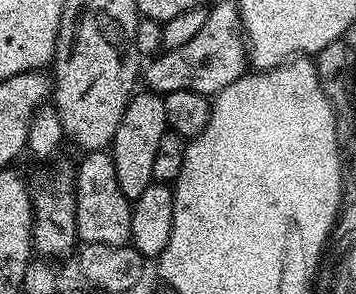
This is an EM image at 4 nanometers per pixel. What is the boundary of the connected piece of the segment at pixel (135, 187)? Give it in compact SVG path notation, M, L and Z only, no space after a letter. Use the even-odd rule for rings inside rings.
M149 89L139 90L130 96L130 102L124 109L124 117L120 117L120 129L116 129L112 144L116 181L120 181L120 193L124 193L126 199L138 199L140 193L144 193L144 189L148 189L154 182L152 165L156 161L156 148L160 145L160 137L164 137L166 130L168 128L163 96Z

